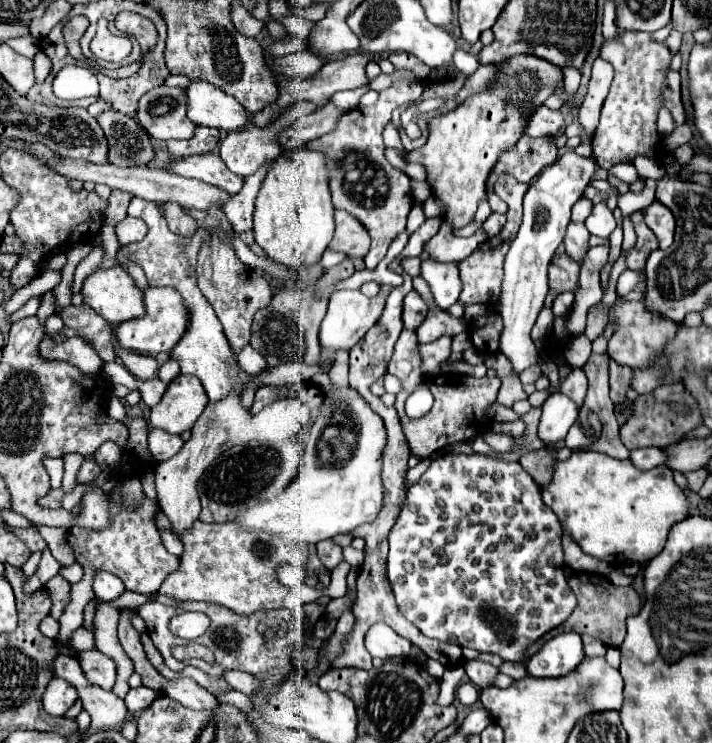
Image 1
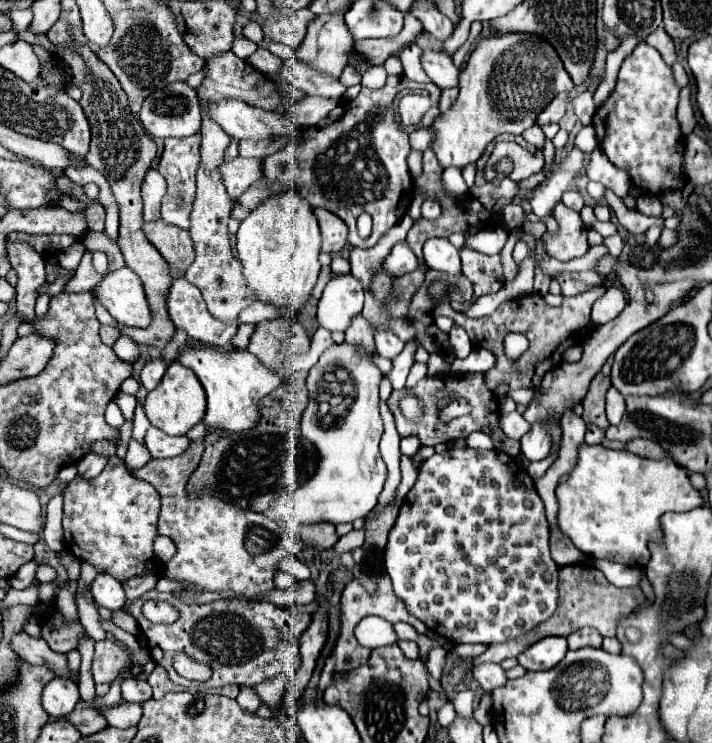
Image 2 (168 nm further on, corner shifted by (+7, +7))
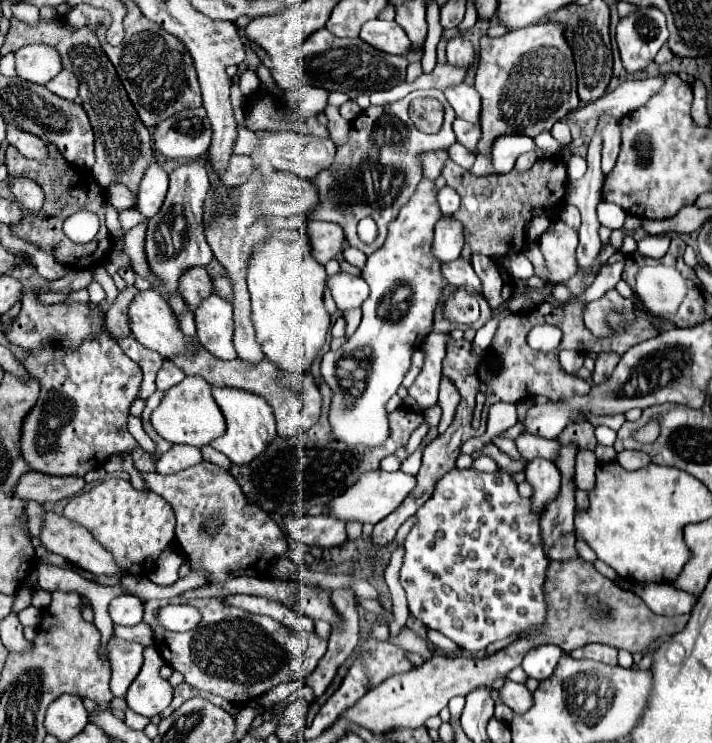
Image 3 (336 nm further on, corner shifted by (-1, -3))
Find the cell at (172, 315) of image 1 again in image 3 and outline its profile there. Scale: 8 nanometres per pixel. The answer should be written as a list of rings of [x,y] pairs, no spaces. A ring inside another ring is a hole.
[[[209,295],[195,307],[193,315],[199,343],[219,359],[235,359],[232,304],[225,303],[225,299],[217,299],[217,295]]]

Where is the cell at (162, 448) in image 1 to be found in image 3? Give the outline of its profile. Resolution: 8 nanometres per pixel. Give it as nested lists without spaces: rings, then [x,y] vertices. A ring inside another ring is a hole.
[[[173,445],[165,455],[161,455],[161,459],[155,465],[155,471],[163,473],[163,475],[177,473],[177,471],[193,467],[193,465],[197,465],[201,461],[203,461],[203,457],[201,457],[201,451],[197,447]]]

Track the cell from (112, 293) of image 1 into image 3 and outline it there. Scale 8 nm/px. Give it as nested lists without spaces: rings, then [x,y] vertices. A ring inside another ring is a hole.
[[[153,289],[147,291],[139,291],[133,301],[129,303],[129,329],[133,333],[133,337],[137,337],[137,341],[157,353],[161,353],[165,359],[171,359],[177,353],[187,351],[187,345],[193,343],[195,339],[185,337],[177,325],[177,319],[171,311],[171,307],[167,307],[167,301],[163,295],[159,295]]]

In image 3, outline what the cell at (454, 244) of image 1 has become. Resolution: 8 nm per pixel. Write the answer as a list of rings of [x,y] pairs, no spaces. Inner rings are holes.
[[[443,187],[437,193],[437,201],[439,201],[439,209],[443,215],[453,215],[459,209],[459,195],[451,189],[451,187]]]

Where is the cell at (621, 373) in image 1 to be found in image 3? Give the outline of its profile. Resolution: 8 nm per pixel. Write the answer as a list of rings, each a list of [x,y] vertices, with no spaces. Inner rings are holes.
[[[599,353],[597,361],[595,361],[595,371],[593,371],[593,383],[599,385],[599,383],[605,383],[613,369],[617,367],[619,363],[619,355],[617,353]]]

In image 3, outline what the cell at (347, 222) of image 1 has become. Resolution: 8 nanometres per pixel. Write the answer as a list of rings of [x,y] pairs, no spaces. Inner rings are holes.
[[[307,221],[305,229],[309,231],[309,239],[313,243],[313,255],[321,265],[335,259],[343,251],[345,233],[337,223]]]

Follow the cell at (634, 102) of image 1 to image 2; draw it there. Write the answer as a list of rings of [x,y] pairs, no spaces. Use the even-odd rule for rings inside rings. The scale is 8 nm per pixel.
[[[641,41],[623,61],[615,91],[593,115],[599,147],[617,169],[629,173],[631,183],[641,189],[643,195],[657,197],[657,193],[665,193],[665,189],[683,189],[687,183],[683,173],[685,135],[675,117],[679,91],[671,67],[661,59],[655,47]]]

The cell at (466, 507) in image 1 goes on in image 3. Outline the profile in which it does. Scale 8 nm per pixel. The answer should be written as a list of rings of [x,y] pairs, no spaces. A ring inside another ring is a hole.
[[[473,467],[467,469],[451,469],[449,473],[445,473],[441,477],[441,481],[435,485],[435,491],[431,495],[431,499],[415,513],[417,523],[413,525],[413,529],[409,531],[405,543],[403,543],[403,567],[401,567],[401,575],[399,581],[407,593],[407,603],[409,603],[409,611],[415,619],[423,621],[425,627],[441,631],[445,637],[449,637],[451,641],[455,641],[461,649],[469,651],[469,653],[477,653],[483,651],[489,643],[499,641],[499,639],[507,639],[507,637],[517,637],[523,639],[527,637],[529,631],[537,631],[543,627],[545,617],[547,617],[547,601],[545,601],[545,581],[547,581],[547,569],[549,569],[549,557],[545,555],[543,549],[543,537],[541,537],[541,525],[539,525],[539,515],[533,511],[531,507],[531,499],[525,499],[519,495],[517,491],[517,481],[513,479],[511,473],[497,469],[493,473],[481,473]]]

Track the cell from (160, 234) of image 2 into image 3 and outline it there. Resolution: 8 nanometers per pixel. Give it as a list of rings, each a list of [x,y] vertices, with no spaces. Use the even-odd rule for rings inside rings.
[[[205,267],[185,269],[179,277],[179,293],[191,307],[201,303],[205,295],[211,295],[211,279],[207,275],[207,269]]]

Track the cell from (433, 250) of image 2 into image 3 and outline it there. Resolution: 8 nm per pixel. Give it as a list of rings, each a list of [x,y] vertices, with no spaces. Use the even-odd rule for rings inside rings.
[[[441,217],[435,225],[433,239],[433,255],[441,263],[449,263],[461,255],[463,249],[463,227],[453,217]]]

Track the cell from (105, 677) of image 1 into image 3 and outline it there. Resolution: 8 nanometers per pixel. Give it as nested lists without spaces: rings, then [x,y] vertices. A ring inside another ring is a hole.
[[[113,637],[107,645],[107,655],[109,655],[111,669],[113,669],[111,693],[113,693],[113,697],[125,697],[129,685],[141,671],[143,645]]]

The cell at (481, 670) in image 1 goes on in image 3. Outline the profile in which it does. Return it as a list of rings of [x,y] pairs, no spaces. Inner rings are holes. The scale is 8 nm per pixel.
[[[505,681],[505,685],[499,689],[499,699],[515,713],[525,713],[525,709],[529,709],[533,703],[533,695],[527,691],[527,687],[513,681]]]

